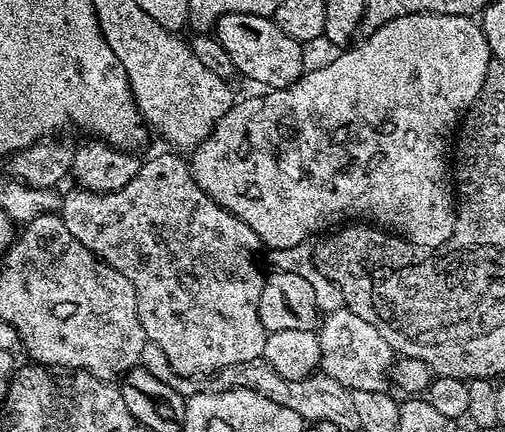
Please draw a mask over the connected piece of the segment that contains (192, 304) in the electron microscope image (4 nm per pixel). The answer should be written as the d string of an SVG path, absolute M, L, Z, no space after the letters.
M172 154L176 155L156 155L153 159L145 158L141 162L134 181L130 181L130 185L126 185L114 193L96 195L92 191L72 189L69 195L63 196L58 214L66 225L66 229L70 229L73 237L78 237L78 241L82 241L82 245L86 245L86 249L95 251L103 263L108 263L114 269L118 269L118 273L122 273L122 277L126 277L130 281L130 285L134 285L134 293L138 301L138 321L142 321L145 340L162 348L162 353L166 353L177 376L204 375L203 377L208 377L230 365L242 365L246 361L260 359L264 354L264 342L268 332L264 330L262 317L258 317L258 297L262 297L262 285L266 274L265 268L260 268L262 244L258 233L254 233L254 229L250 229L250 225L246 225L246 221L234 217L234 213L230 213L225 207L218 205L200 188L198 181L192 176L189 160L185 156L184 159L180 156L183 154Z

